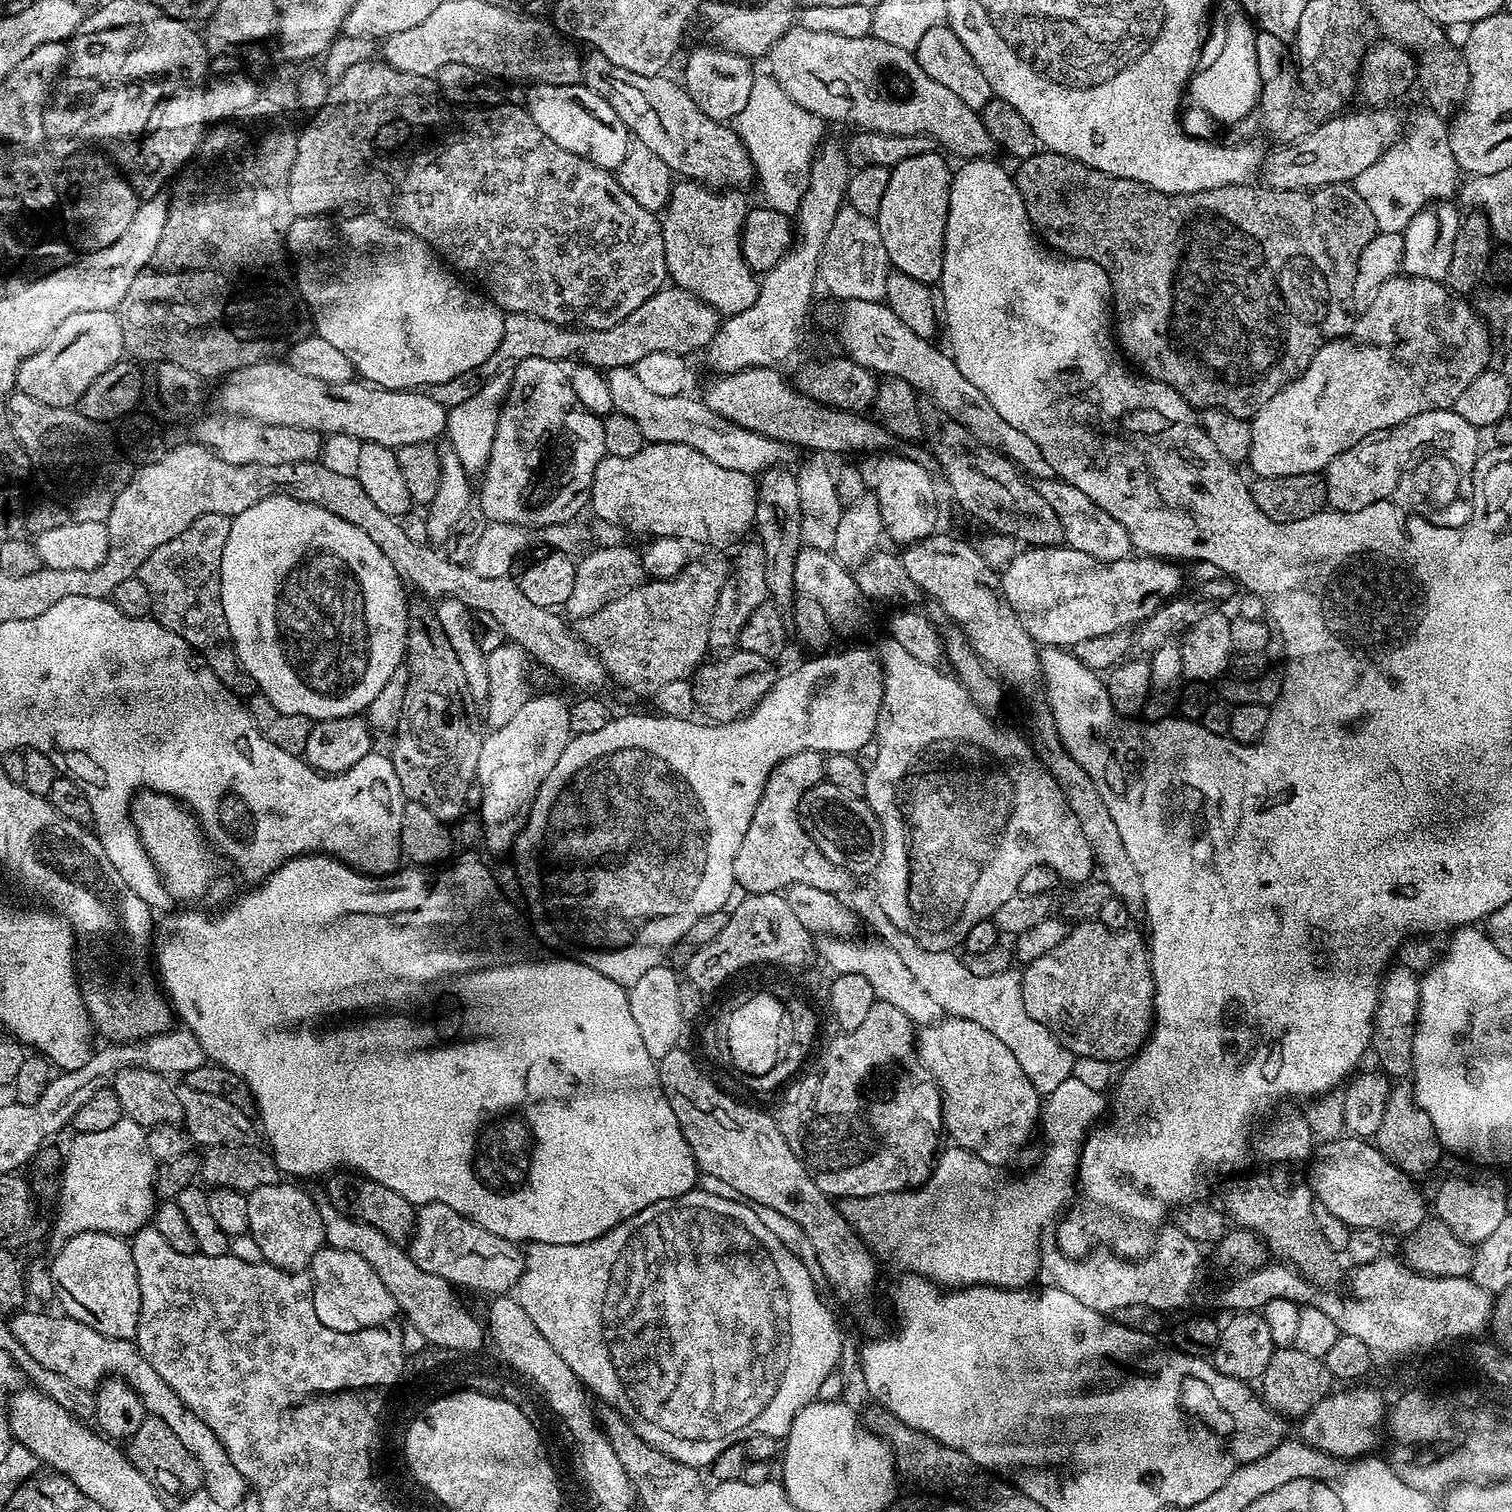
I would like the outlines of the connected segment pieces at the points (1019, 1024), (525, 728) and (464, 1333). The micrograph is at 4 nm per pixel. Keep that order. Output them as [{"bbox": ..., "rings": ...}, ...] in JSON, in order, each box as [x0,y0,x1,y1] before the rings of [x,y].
[{"bbox":[852,892,1073,1097],"rings":[[[856,892],[856,896],[852,896],[852,911],[863,923],[865,920],[872,927],[873,937],[879,938],[894,950],[894,954],[898,954],[898,958],[902,958],[906,970],[914,974],[914,982],[918,982],[918,986],[922,986],[922,990],[926,990],[926,994],[930,994],[930,998],[938,1002],[941,1013],[978,1022],[978,1026],[983,1026],[990,1030],[990,1034],[994,1034],[994,1038],[999,1038],[1010,1049],[1010,1054],[1014,1054],[1018,1066],[1022,1066],[1022,1071],[1026,1073],[1026,1078],[1034,1082],[1034,1090],[1038,1090],[1041,1097],[1051,1096],[1061,1082],[1066,1082],[1066,1078],[1073,1076],[1072,1051],[1054,1033],[1049,1032],[1046,1026],[1042,1026],[1042,1022],[1034,1022],[1034,1018],[1026,1014],[1019,971],[990,974],[990,978],[978,978],[978,974],[970,974],[967,963],[963,959],[959,960],[955,951],[926,950],[922,945],[916,944],[910,934],[894,927],[882,914],[882,906],[868,900],[868,892]]]},{"bbox":[475,695,572,852],"rings":[[[536,695],[514,714],[511,722],[506,722],[506,726],[493,728],[483,737],[475,778],[482,790],[478,815],[484,824],[483,847],[492,852],[504,852],[515,845],[516,837],[528,822],[542,782],[546,782],[572,737],[568,704],[556,696]]]},{"bbox":[316,1198,486,1353],"rings":[[[327,1198],[317,1199],[316,1205],[322,1214],[322,1226],[324,1227],[324,1239],[327,1247],[346,1250],[353,1254],[360,1254],[367,1262],[370,1262],[375,1273],[382,1278],[383,1285],[386,1286],[390,1294],[394,1296],[394,1301],[397,1303],[403,1318],[405,1316],[405,1321],[407,1321],[409,1325],[412,1325],[414,1330],[423,1332],[424,1336],[431,1337],[431,1340],[435,1340],[437,1344],[473,1348],[475,1353],[479,1353],[481,1349],[483,1349],[484,1340],[486,1344],[485,1325],[482,1323],[481,1317],[479,1320],[470,1309],[463,1308],[463,1306],[460,1305],[459,1298],[455,1296],[457,1293],[454,1291],[454,1286],[450,1282],[438,1278],[438,1274],[426,1274],[422,1270],[422,1266],[418,1266],[405,1249],[404,1252],[400,1249],[403,1247],[401,1247],[397,1241],[386,1238],[386,1234],[374,1230],[374,1226],[366,1226],[362,1222],[344,1216]]]}]

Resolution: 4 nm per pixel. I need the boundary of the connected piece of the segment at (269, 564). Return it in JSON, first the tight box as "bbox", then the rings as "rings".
{"bbox":[222,495,409,722],"rings":[[[286,495],[266,496],[262,502],[242,510],[242,514],[232,517],[230,538],[226,538],[226,550],[222,550],[222,610],[226,614],[226,626],[230,626],[232,641],[236,647],[242,666],[254,678],[259,695],[270,698],[282,714],[302,714],[313,722],[361,715],[378,698],[382,686],[390,679],[390,674],[405,663],[405,648],[408,638],[409,601],[404,601],[406,585],[394,570],[390,558],[378,550],[378,545],[358,526],[350,526],[338,514],[330,514],[322,506],[298,502]]]}

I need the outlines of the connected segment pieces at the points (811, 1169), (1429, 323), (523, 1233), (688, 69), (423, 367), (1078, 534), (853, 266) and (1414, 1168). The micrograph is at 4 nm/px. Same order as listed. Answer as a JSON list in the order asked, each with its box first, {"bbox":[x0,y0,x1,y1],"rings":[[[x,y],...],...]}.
[{"bbox":[774,1000,944,1198],"rings":[[[877,1000],[858,1030],[836,1034],[817,1058],[816,1065],[797,1075],[783,1089],[780,1109],[774,1112],[776,1125],[798,1162],[802,1162],[810,1174],[814,1186],[829,1198],[907,1192],[920,1187],[932,1176],[942,1148],[944,1115],[940,1088],[920,1062],[914,1047],[916,1037],[912,1020],[906,1018],[898,1006]]]},{"bbox":[1246,274,1492,477],"rings":[[[1407,274],[1391,276],[1389,280],[1382,282],[1370,306],[1359,313],[1351,332],[1343,336],[1341,340],[1331,340],[1330,343],[1322,345],[1318,354],[1314,354],[1308,369],[1297,380],[1290,382],[1282,390],[1278,390],[1278,394],[1274,394],[1274,398],[1270,398],[1270,402],[1266,402],[1266,406],[1262,406],[1262,410],[1258,410],[1256,415],[1251,417],[1252,437],[1250,438],[1250,454],[1246,461],[1247,467],[1252,467],[1257,477],[1305,476],[1311,472],[1320,474],[1327,469],[1328,463],[1334,457],[1350,450],[1350,446],[1358,446],[1358,442],[1362,442],[1368,436],[1398,426],[1414,418],[1414,414],[1426,414],[1430,410],[1439,408],[1452,408],[1458,394],[1462,394],[1462,390],[1466,390],[1466,386],[1470,386],[1470,382],[1474,382],[1474,378],[1478,378],[1478,374],[1482,374],[1489,367],[1488,359],[1492,356],[1492,340],[1488,335],[1490,335],[1488,325],[1476,313],[1471,303],[1463,295],[1449,290],[1441,281],[1427,280]]]},{"bbox":[154,854,698,1246],"rings":[[[309,854],[309,855],[306,855],[306,856],[295,856],[295,857],[294,857],[294,859],[292,859],[292,860],[288,860],[288,861],[286,861],[286,863],[284,863],[284,865],[283,865],[283,866],[281,866],[281,867],[280,867],[280,868],[279,868],[279,869],[278,869],[278,870],[274,870],[274,871],[273,871],[273,872],[271,872],[271,874],[269,874],[269,875],[268,875],[268,876],[267,876],[267,877],[266,877],[266,878],[265,878],[265,880],[263,880],[263,882],[262,882],[262,883],[261,883],[261,884],[260,884],[260,885],[259,885],[259,886],[256,886],[256,887],[253,887],[253,888],[256,888],[256,889],[254,889],[254,890],[253,890],[253,892],[248,892],[248,893],[246,893],[246,894],[245,894],[245,896],[240,896],[240,897],[238,897],[238,898],[237,898],[237,900],[236,900],[236,901],[234,901],[234,902],[233,902],[233,904],[232,904],[232,908],[228,908],[228,909],[226,909],[226,910],[225,910],[225,912],[224,912],[224,913],[222,913],[222,914],[221,914],[221,916],[207,916],[207,914],[206,914],[206,913],[204,913],[204,912],[180,912],[180,913],[178,913],[178,914],[177,914],[177,916],[172,916],[172,917],[170,917],[170,918],[169,918],[169,920],[168,920],[168,921],[166,921],[166,922],[165,922],[165,924],[164,924],[164,932],[165,932],[165,934],[166,934],[166,935],[168,935],[168,936],[164,936],[164,937],[162,937],[162,938],[161,938],[161,940],[160,940],[160,937],[159,937],[159,939],[157,939],[157,940],[156,940],[156,941],[155,941],[155,944],[154,944],[154,949],[155,949],[155,948],[156,948],[156,968],[157,968],[157,970],[158,970],[158,971],[160,971],[160,980],[161,980],[161,981],[160,981],[160,980],[159,980],[159,983],[160,983],[160,984],[161,984],[161,985],[162,985],[162,988],[163,988],[163,991],[164,991],[164,992],[165,992],[165,993],[166,993],[166,995],[167,995],[167,997],[168,997],[168,999],[169,999],[169,1001],[170,1001],[170,1003],[171,1003],[171,1005],[172,1005],[172,1007],[173,1007],[173,1009],[174,1009],[174,1012],[175,1012],[175,1015],[176,1015],[176,1016],[177,1016],[177,1017],[178,1017],[178,1020],[179,1020],[179,1023],[180,1023],[180,1024],[181,1024],[181,1025],[183,1025],[183,1027],[185,1027],[185,1028],[187,1028],[187,1029],[188,1029],[188,1031],[189,1031],[189,1032],[192,1032],[192,1033],[193,1033],[193,1034],[194,1034],[194,1038],[198,1038],[198,1042],[199,1042],[199,1043],[200,1043],[200,1045],[201,1045],[201,1046],[202,1046],[202,1050],[203,1050],[203,1051],[204,1051],[204,1055],[205,1055],[205,1057],[207,1057],[207,1059],[208,1059],[208,1060],[209,1060],[209,1061],[211,1061],[211,1063],[214,1063],[214,1064],[220,1064],[220,1065],[222,1065],[222,1067],[224,1067],[224,1068],[225,1068],[225,1069],[226,1069],[226,1070],[234,1070],[234,1074],[238,1074],[238,1078],[242,1078],[242,1079],[243,1079],[243,1080],[244,1080],[244,1081],[245,1081],[245,1082],[246,1082],[246,1086],[250,1086],[250,1090],[251,1090],[251,1091],[252,1091],[252,1097],[254,1097],[254,1098],[255,1098],[255,1100],[256,1100],[256,1110],[257,1110],[257,1113],[258,1113],[258,1124],[259,1124],[259,1127],[260,1127],[260,1128],[261,1128],[261,1129],[262,1129],[262,1136],[265,1136],[265,1138],[266,1138],[266,1139],[268,1139],[268,1144],[267,1144],[267,1143],[266,1143],[266,1148],[267,1148],[267,1151],[268,1151],[268,1152],[269,1152],[269,1153],[270,1153],[270,1155],[271,1155],[271,1157],[272,1157],[272,1161],[273,1161],[273,1162],[275,1162],[275,1163],[276,1163],[276,1165],[277,1165],[277,1166],[278,1166],[278,1167],[280,1167],[280,1171],[281,1171],[281,1173],[283,1173],[283,1175],[284,1175],[284,1176],[285,1176],[285,1177],[288,1177],[288,1178],[300,1178],[300,1177],[296,1177],[296,1176],[321,1176],[321,1178],[324,1178],[324,1177],[327,1177],[327,1176],[328,1176],[328,1175],[329,1175],[329,1174],[331,1174],[331,1173],[333,1173],[333,1172],[338,1172],[338,1171],[341,1171],[341,1170],[347,1170],[347,1171],[350,1171],[350,1172],[359,1172],[359,1173],[360,1173],[360,1175],[362,1175],[362,1176],[365,1176],[365,1177],[366,1177],[366,1178],[370,1178],[370,1179],[371,1179],[371,1180],[373,1180],[373,1181],[374,1181],[374,1182],[382,1182],[382,1186],[390,1186],[390,1190],[394,1190],[394,1191],[395,1191],[395,1192],[397,1192],[397,1193],[398,1193],[398,1194],[402,1194],[402,1198],[406,1198],[406,1199],[407,1199],[407,1200],[408,1200],[408,1201],[410,1201],[410,1203],[412,1203],[412,1205],[414,1205],[414,1206],[419,1206],[419,1205],[421,1205],[421,1204],[441,1204],[441,1205],[442,1205],[442,1206],[450,1206],[450,1210],[458,1210],[458,1214],[462,1214],[462,1215],[463,1215],[463,1216],[465,1216],[465,1218],[467,1218],[467,1220],[469,1220],[469,1221],[470,1221],[470,1222],[474,1222],[474,1223],[475,1223],[475,1224],[477,1224],[477,1225],[478,1225],[478,1226],[482,1226],[482,1230],[490,1230],[490,1234],[498,1234],[498,1238],[506,1238],[506,1239],[507,1239],[507,1240],[510,1240],[510,1241],[512,1241],[512,1243],[514,1243],[514,1244],[518,1244],[518,1245],[521,1245],[521,1246],[527,1246],[527,1245],[530,1245],[530,1244],[537,1244],[537,1243],[538,1243],[538,1242],[550,1242],[550,1243],[551,1243],[551,1244],[585,1244],[585,1243],[586,1243],[586,1242],[590,1242],[590,1241],[591,1241],[591,1240],[593,1240],[593,1239],[594,1239],[594,1238],[598,1238],[598,1237],[599,1237],[599,1236],[601,1236],[601,1235],[602,1235],[602,1234],[606,1234],[606,1233],[607,1233],[607,1232],[609,1232],[609,1231],[610,1231],[610,1230],[614,1230],[614,1226],[618,1226],[618,1225],[619,1225],[619,1224],[621,1224],[621,1223],[622,1223],[622,1222],[626,1222],[626,1221],[627,1221],[627,1220],[629,1220],[629,1218],[631,1218],[631,1217],[632,1217],[632,1216],[633,1216],[633,1215],[634,1215],[634,1214],[638,1214],[638,1213],[639,1213],[639,1212],[641,1212],[641,1211],[642,1211],[642,1210],[646,1210],[646,1206],[654,1206],[654,1205],[655,1205],[655,1204],[657,1204],[657,1203],[658,1203],[658,1202],[662,1202],[662,1201],[663,1201],[663,1200],[673,1200],[673,1199],[674,1199],[674,1198],[678,1198],[678,1197],[679,1197],[679,1196],[681,1196],[681,1195],[682,1195],[682,1194],[686,1194],[686,1193],[687,1193],[687,1192],[691,1192],[691,1191],[693,1191],[693,1189],[695,1189],[695,1188],[696,1188],[696,1187],[697,1187],[697,1184],[698,1184],[698,1169],[697,1169],[697,1167],[696,1167],[696,1159],[695,1159],[695,1158],[694,1158],[694,1154],[693,1154],[693,1153],[692,1153],[692,1151],[691,1151],[691,1150],[690,1150],[690,1146],[689,1146],[689,1145],[688,1145],[688,1143],[687,1143],[687,1142],[686,1142],[686,1138],[685,1138],[685,1137],[684,1137],[684,1135],[683,1135],[683,1134],[682,1134],[682,1126],[678,1126],[678,1118],[674,1118],[674,1113],[673,1113],[673,1109],[672,1109],[672,1107],[670,1107],[670,1104],[669,1104],[669,1102],[667,1102],[667,1098],[666,1098],[666,1094],[664,1094],[664,1093],[663,1093],[663,1090],[662,1090],[662,1082],[661,1082],[661,1081],[660,1081],[660,1080],[659,1080],[659,1070],[658,1070],[658,1068],[657,1068],[657,1065],[658,1065],[658,1061],[657,1061],[657,1060],[655,1060],[655,1059],[654,1059],[654,1058],[650,1058],[650,1053],[648,1053],[648,1052],[647,1052],[647,1050],[646,1050],[646,1046],[645,1046],[645,1045],[644,1045],[644,1043],[642,1043],[642,1033],[641,1033],[641,1032],[640,1032],[640,1031],[639,1031],[639,1030],[638,1030],[638,1025],[636,1025],[636,1024],[635,1024],[635,1022],[634,1022],[634,1014],[633,1014],[633,1012],[632,1012],[632,1011],[630,1011],[630,1002],[629,1002],[629,1001],[628,1001],[628,989],[627,989],[627,988],[623,988],[623,986],[621,986],[621,985],[620,985],[620,984],[619,984],[619,983],[618,983],[618,982],[610,982],[610,978],[606,978],[606,974],[598,974],[598,970],[590,970],[590,966],[586,966],[586,965],[585,965],[585,964],[583,964],[583,963],[582,963],[582,962],[578,962],[578,961],[577,961],[577,960],[574,960],[574,959],[572,959],[572,957],[571,957],[571,956],[566,956],[566,955],[563,955],[563,954],[548,954],[548,955],[552,955],[552,956],[539,956],[539,954],[538,954],[538,953],[536,953],[536,952],[535,952],[535,950],[534,950],[534,949],[532,949],[532,940],[533,940],[533,937],[532,937],[532,936],[531,936],[531,935],[529,935],[529,936],[530,936],[530,937],[528,937],[528,936],[527,936],[527,934],[526,934],[526,933],[524,933],[524,928],[523,928],[523,926],[522,926],[522,925],[520,925],[520,920],[519,920],[519,918],[518,918],[518,917],[516,917],[516,916],[515,916],[515,914],[514,914],[514,913],[512,913],[512,904],[511,904],[511,902],[512,902],[512,900],[511,900],[511,899],[508,899],[508,898],[506,898],[506,896],[505,896],[505,894],[504,894],[504,892],[503,892],[503,891],[502,891],[502,888],[501,888],[501,885],[500,885],[500,884],[499,884],[499,883],[498,883],[498,884],[497,884],[497,885],[496,885],[496,880],[495,880],[495,878],[494,878],[494,877],[492,877],[492,872],[491,872],[491,870],[490,870],[490,869],[488,869],[488,868],[487,868],[487,866],[486,866],[486,865],[484,865],[484,864],[456,864],[456,865],[454,865],[454,866],[453,866],[453,868],[448,868],[448,867],[449,867],[449,866],[440,866],[440,867],[437,867],[437,868],[436,868],[436,869],[435,869],[435,870],[425,870],[425,869],[424,869],[424,868],[423,868],[423,867],[420,867],[420,866],[408,866],[408,869],[406,869],[406,868],[407,868],[407,867],[405,867],[405,868],[404,868],[404,869],[403,869],[403,870],[397,870],[397,871],[395,871],[395,872],[393,872],[393,873],[392,873],[392,875],[390,875],[390,876],[366,876],[366,875],[364,875],[364,873],[362,873],[362,872],[357,872],[357,871],[356,871],[356,869],[355,869],[355,868],[351,868],[351,866],[350,866],[350,865],[348,865],[348,864],[344,864],[344,863],[343,863],[343,862],[342,862],[342,861],[340,861],[340,860],[337,860],[337,859],[336,859],[336,857],[334,857],[334,856],[325,856],[325,855],[323,855],[323,854]]]},{"bbox":[684,46,757,122],"rings":[[[715,46],[704,47],[708,48],[694,49],[684,64],[684,89],[690,94],[690,98],[694,98],[702,114],[713,116],[721,122],[735,121],[736,116],[742,114],[742,109],[746,107],[746,101],[750,99],[750,86],[757,75],[752,69],[753,61],[749,57],[739,56]]]},{"bbox":[286,214,505,390],"rings":[[[367,214],[349,216],[344,219],[329,218],[327,216],[298,216],[293,219],[288,231],[286,248],[294,261],[296,289],[299,290],[301,298],[304,299],[304,307],[308,309],[310,324],[315,335],[326,338],[326,342],[330,342],[330,346],[334,346],[334,350],[342,350],[342,354],[352,363],[355,375],[361,381],[375,387],[416,390],[421,386],[428,386],[424,384],[430,384],[430,386],[447,384],[451,379],[457,378],[458,375],[466,374],[467,371],[482,366],[494,354],[499,343],[503,340],[505,313],[496,304],[493,304],[487,296],[462,282],[459,275],[449,271],[440,257],[407,228],[389,224],[387,220],[379,220],[378,217]]]},{"bbox":[1039,478,1134,562],"rings":[[[1059,478],[1039,481],[1042,498],[1054,506],[1054,514],[1058,514],[1058,522],[1062,522],[1064,544],[1074,550],[1082,550],[1082,554],[1090,554],[1090,558],[1098,558],[1102,562],[1126,560],[1133,555],[1134,549],[1130,542],[1130,534],[1126,534],[1126,526],[1118,522],[1118,518],[1110,518],[1102,506],[1090,502],[1082,490],[1070,486]]]},{"bbox":[818,206,890,302],"rings":[[[842,206],[834,218],[834,226],[830,226],[830,234],[826,234],[826,246],[822,246],[822,258],[818,280],[840,299],[840,302],[861,300],[862,302],[883,301],[886,294],[886,278],[890,271],[886,246],[882,246],[882,234],[878,234],[875,219],[866,214],[858,214],[858,210]]]},{"bbox":[1374,1083,1442,1178],"rings":[[[1393,1083],[1390,1098],[1386,1098],[1386,1111],[1383,1113],[1382,1126],[1378,1126],[1374,1137],[1376,1149],[1394,1166],[1398,1166],[1409,1176],[1421,1178],[1436,1168],[1440,1160],[1442,1145],[1434,1130],[1434,1122],[1426,1115],[1426,1110],[1418,1106],[1416,1096],[1412,1092],[1411,1083]]]}]

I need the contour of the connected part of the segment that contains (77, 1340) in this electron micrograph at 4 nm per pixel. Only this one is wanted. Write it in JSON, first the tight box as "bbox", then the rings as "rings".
{"bbox":[10,1311,246,1507],"rings":[[[28,1311],[15,1313],[11,1317],[10,1327],[22,1350],[26,1350],[26,1354],[30,1354],[38,1366],[46,1366],[46,1370],[62,1374],[62,1378],[66,1378],[66,1382],[76,1390],[94,1390],[109,1378],[125,1380],[136,1391],[138,1398],[142,1398],[145,1413],[166,1422],[166,1426],[178,1434],[178,1442],[190,1450],[202,1470],[203,1491],[208,1492],[222,1507],[236,1507],[242,1502],[246,1495],[246,1477],[238,1470],[238,1466],[234,1466],[234,1462],[230,1462],[230,1454],[226,1454],[214,1430],[210,1430],[210,1426],[206,1426],[206,1422],[202,1422],[202,1418],[190,1411],[182,1398],[178,1398],[178,1394],[174,1394],[174,1390],[162,1382],[158,1370],[146,1362],[135,1340],[98,1334],[94,1326],[86,1326],[86,1322],[78,1322],[67,1314],[51,1316],[48,1312]]]}

